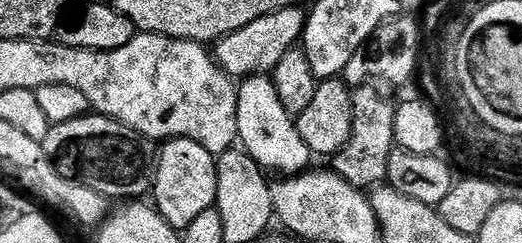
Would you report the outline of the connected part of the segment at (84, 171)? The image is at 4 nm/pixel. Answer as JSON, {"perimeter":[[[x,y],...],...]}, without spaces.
{"perimeter":[[[88,114],[73,118],[73,122],[52,124],[42,140],[45,154],[55,164],[61,178],[89,186],[97,194],[115,202],[131,202],[152,191],[155,182],[157,148],[147,137],[107,116]]]}

